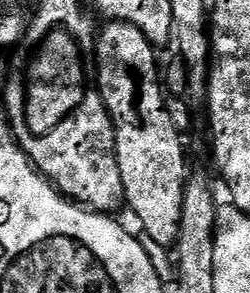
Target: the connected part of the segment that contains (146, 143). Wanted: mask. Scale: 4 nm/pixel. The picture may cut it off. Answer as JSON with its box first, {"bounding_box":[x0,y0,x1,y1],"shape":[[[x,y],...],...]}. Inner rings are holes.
{"bounding_box":[96,20,188,247],"shape":[[[111,20],[106,26],[101,26],[100,32],[96,37],[96,64],[98,66],[98,89],[102,92],[102,98],[106,104],[108,115],[114,124],[114,134],[116,135],[116,155],[120,163],[120,179],[124,179],[124,195],[126,196],[125,204],[130,205],[130,209],[134,212],[134,217],[139,221],[141,232],[152,235],[157,243],[165,247],[177,246],[178,236],[180,235],[180,213],[184,211],[184,191],[186,190],[186,182],[188,180],[188,172],[186,173],[186,149],[182,146],[184,141],[183,134],[178,132],[176,123],[172,123],[172,115],[168,115],[167,94],[162,94],[162,81],[158,78],[158,61],[154,58],[156,53],[155,46],[144,35],[144,31],[140,31],[135,25],[130,25],[126,21]]]}

